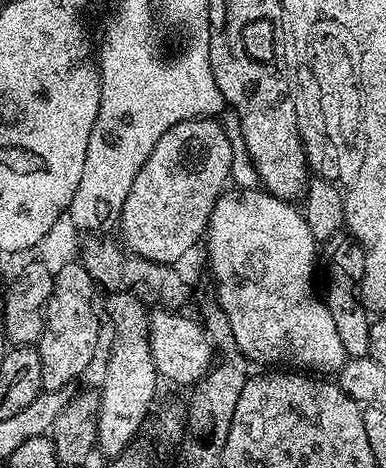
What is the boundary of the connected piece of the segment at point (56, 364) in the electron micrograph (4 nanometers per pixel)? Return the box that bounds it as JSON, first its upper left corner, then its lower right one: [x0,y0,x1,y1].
[37,262,99,391]

